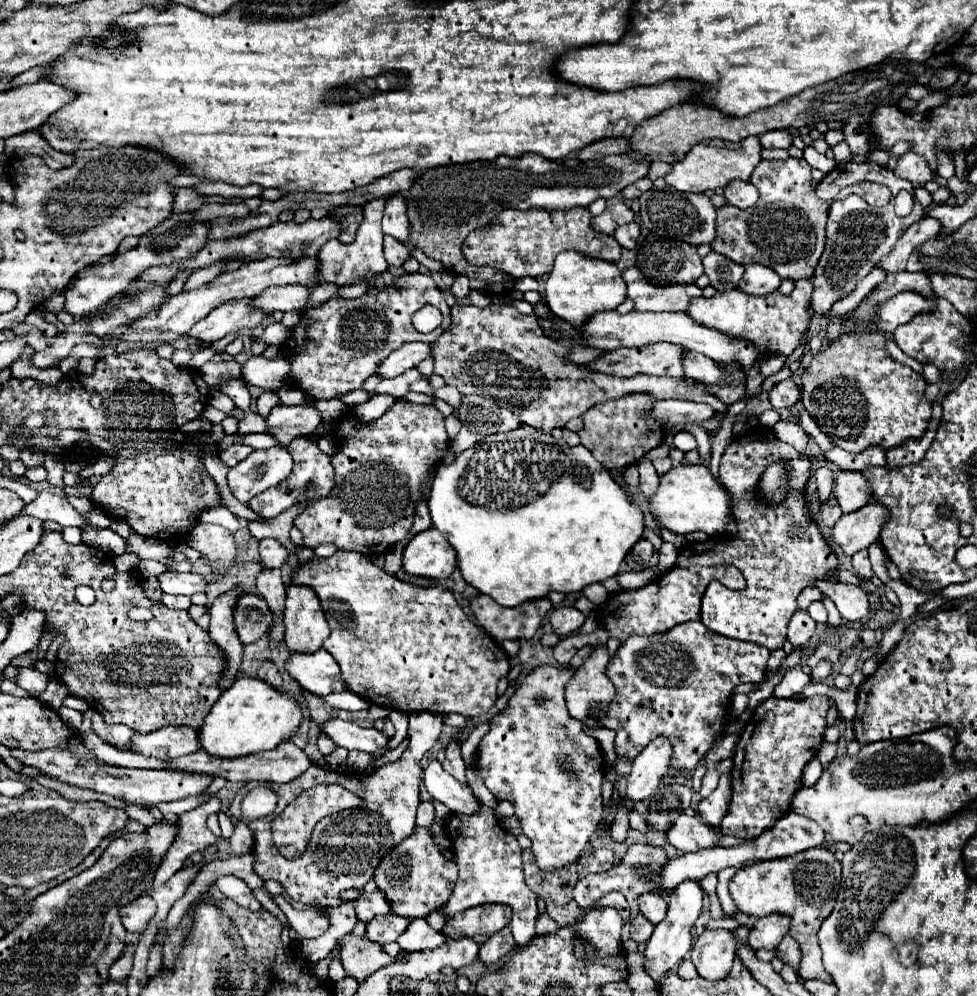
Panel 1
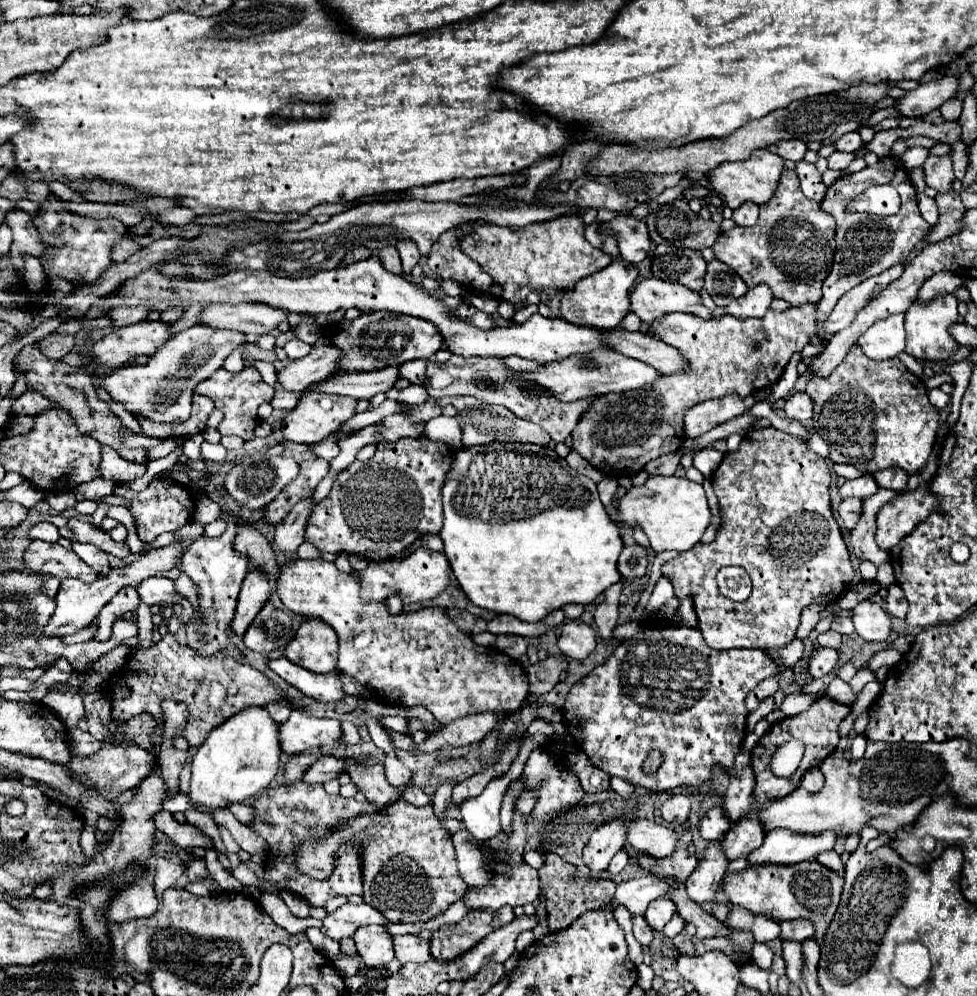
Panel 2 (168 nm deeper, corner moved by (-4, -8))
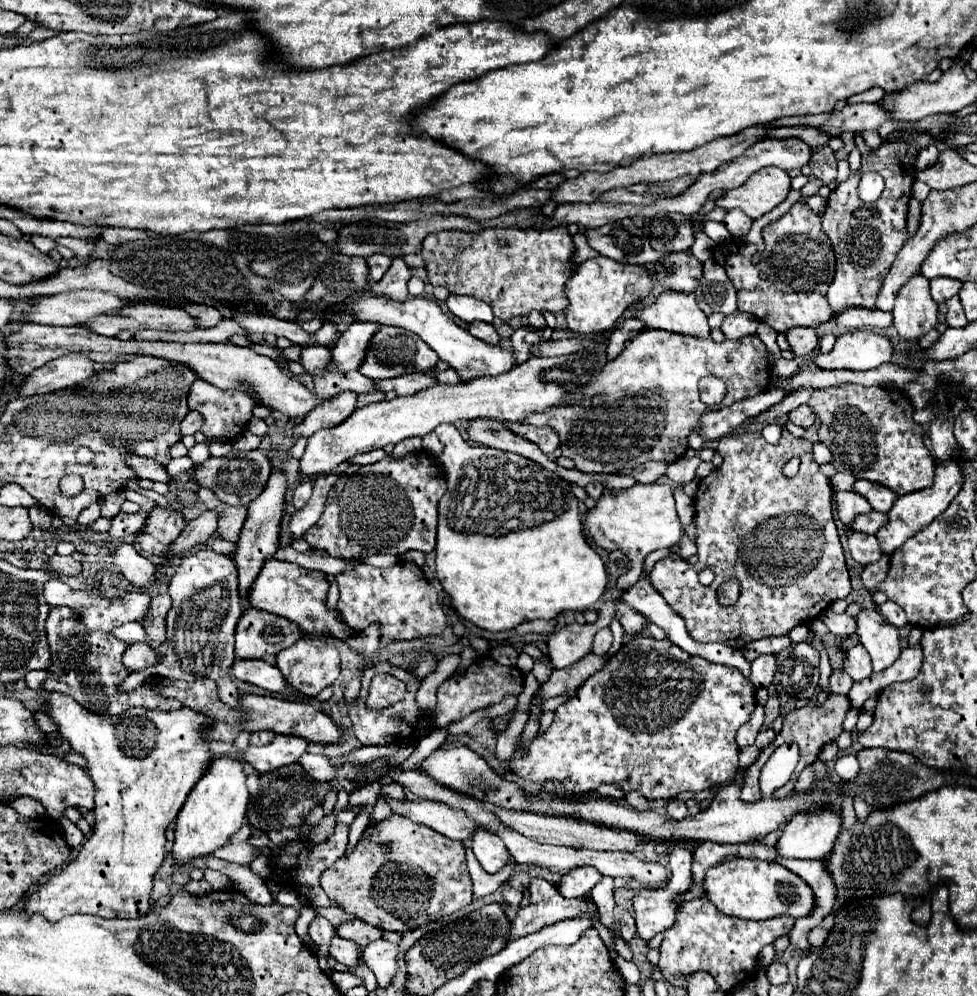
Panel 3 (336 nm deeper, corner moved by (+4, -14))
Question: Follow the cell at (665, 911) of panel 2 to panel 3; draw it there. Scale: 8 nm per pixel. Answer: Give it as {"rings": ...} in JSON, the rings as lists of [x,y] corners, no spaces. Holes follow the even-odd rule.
{"rings":[[[677,844],[675,850],[671,852],[671,862],[669,862],[671,878],[669,878],[669,882],[663,884],[663,886],[657,886],[657,888],[643,886],[635,894],[635,898],[633,898],[633,908],[635,908],[633,916],[635,916],[635,924],[637,924],[637,936],[641,940],[649,942],[655,934],[665,932],[665,930],[669,930],[675,924],[675,914],[677,914],[677,908],[679,908],[679,898],[693,888],[691,858],[693,858],[691,850],[685,844]]]}

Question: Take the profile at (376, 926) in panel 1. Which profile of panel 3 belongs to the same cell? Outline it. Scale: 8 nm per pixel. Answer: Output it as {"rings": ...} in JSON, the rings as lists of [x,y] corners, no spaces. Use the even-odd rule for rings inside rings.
{"rings":[[[333,936],[333,940],[329,942],[329,956],[335,958],[337,962],[349,966],[349,968],[351,966],[357,966],[361,962],[357,944],[351,942],[351,940],[343,940],[339,936]]]}

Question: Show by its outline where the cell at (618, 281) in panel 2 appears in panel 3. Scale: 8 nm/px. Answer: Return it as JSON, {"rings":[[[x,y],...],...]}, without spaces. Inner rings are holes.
{"rings":[[[597,256],[577,266],[573,276],[565,284],[565,294],[569,298],[569,306],[565,310],[567,326],[575,334],[599,334],[613,330],[623,312],[647,298],[653,290],[653,278],[645,266],[617,264],[615,260]]]}

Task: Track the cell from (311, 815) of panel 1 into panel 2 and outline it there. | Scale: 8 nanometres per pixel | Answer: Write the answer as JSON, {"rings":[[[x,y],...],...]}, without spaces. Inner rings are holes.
{"rings":[[[395,800],[377,812],[359,814],[345,826],[329,830],[321,840],[309,838],[301,842],[293,852],[295,868],[309,878],[327,878],[333,870],[333,854],[341,838],[361,842],[365,870],[363,900],[381,910],[389,922],[415,924],[431,920],[465,894],[467,884],[457,872],[451,834],[439,824],[431,806],[417,808],[405,800]]]}

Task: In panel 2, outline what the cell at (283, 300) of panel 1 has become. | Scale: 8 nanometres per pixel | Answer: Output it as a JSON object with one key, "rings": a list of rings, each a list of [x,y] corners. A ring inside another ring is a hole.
{"rings":[[[245,302],[237,306],[209,304],[203,310],[199,322],[221,330],[235,330],[261,336],[273,332],[281,320],[287,320],[287,316],[289,316],[287,310],[261,302]]]}

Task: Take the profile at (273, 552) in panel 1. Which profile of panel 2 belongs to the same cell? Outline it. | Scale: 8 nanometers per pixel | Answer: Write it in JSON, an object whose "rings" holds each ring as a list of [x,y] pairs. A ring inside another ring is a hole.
{"rings":[[[311,500],[299,502],[289,514],[287,518],[283,518],[277,526],[275,526],[275,548],[281,552],[295,552],[301,544],[303,544],[303,532],[305,532],[305,522],[311,514]]]}

